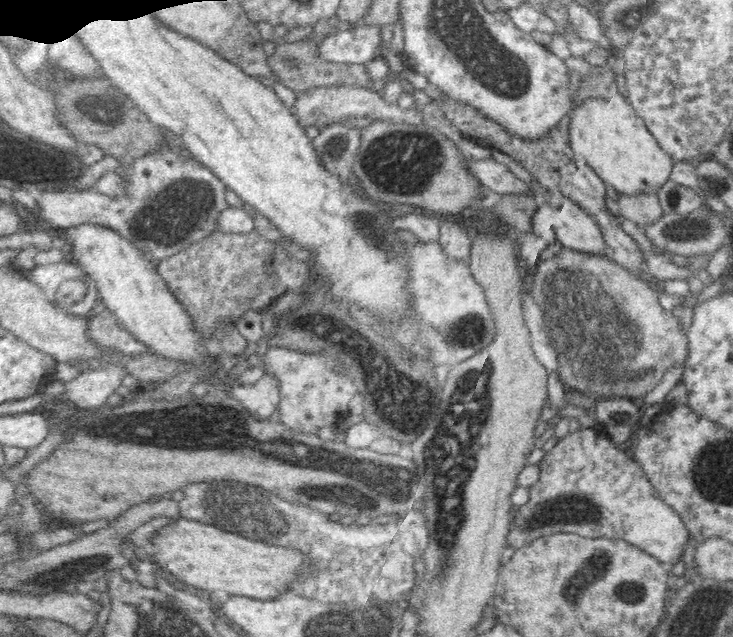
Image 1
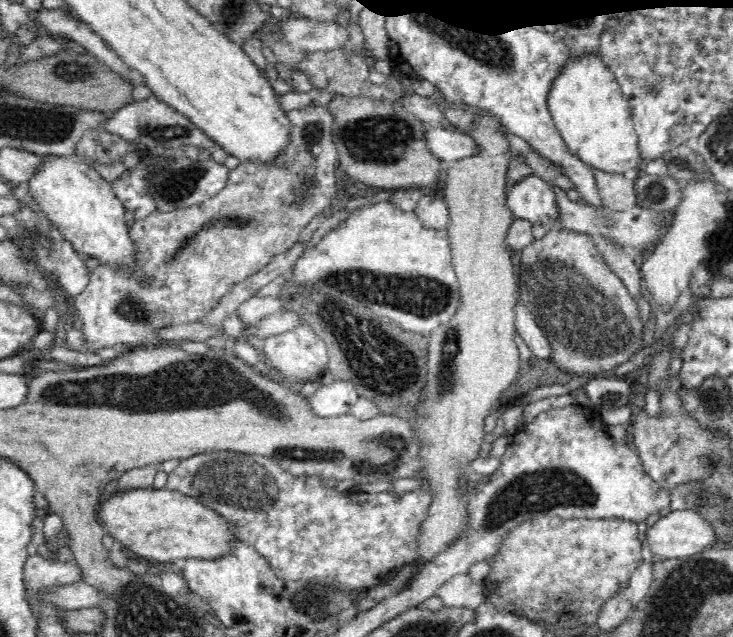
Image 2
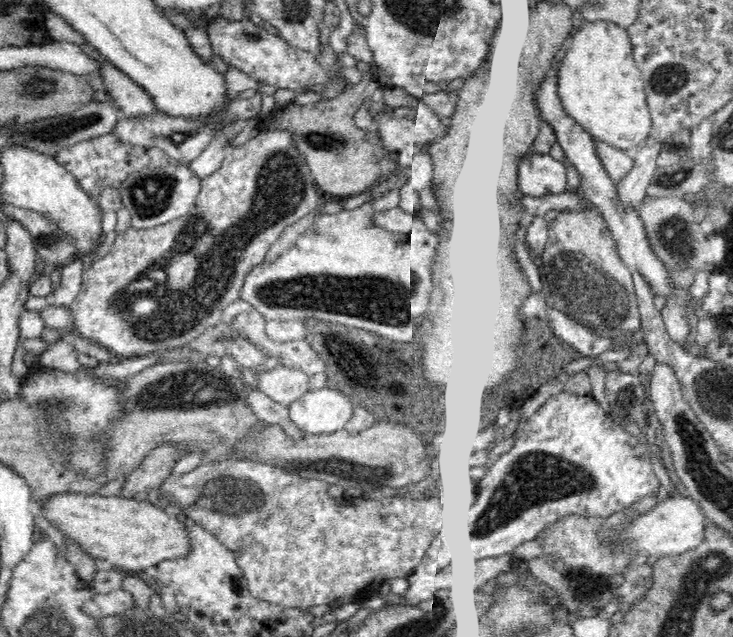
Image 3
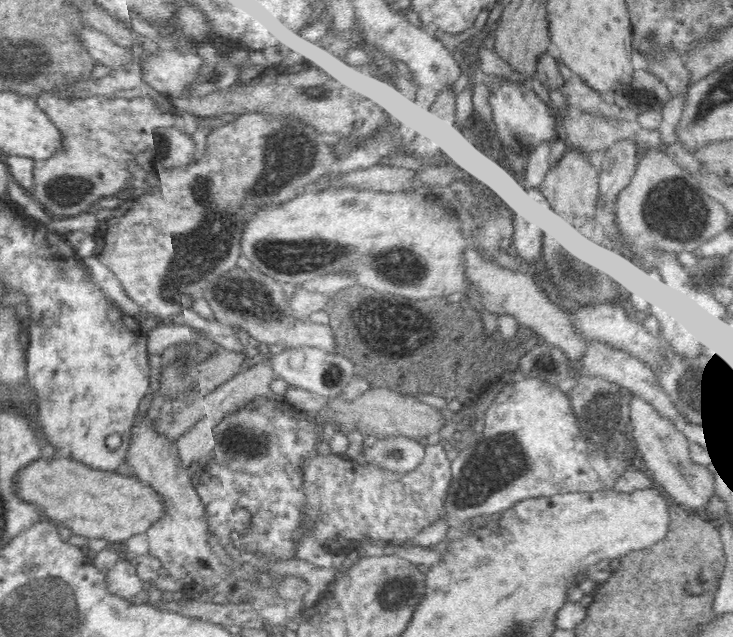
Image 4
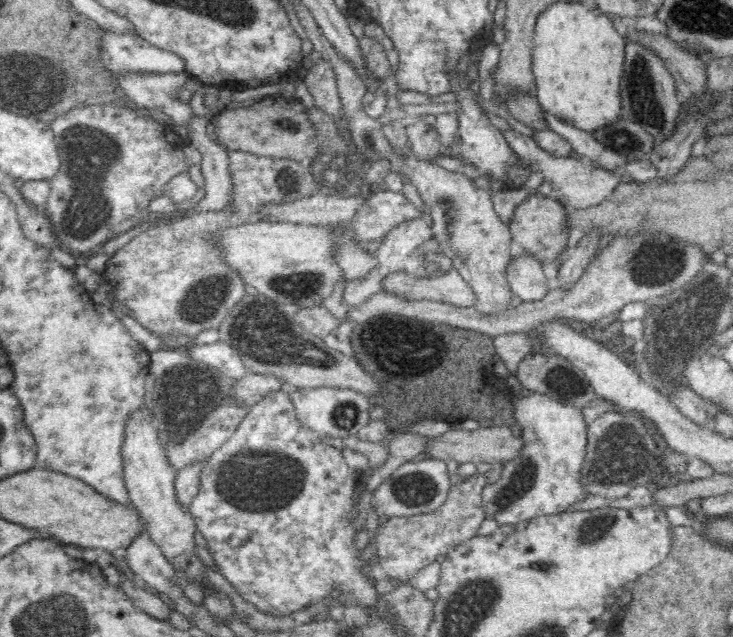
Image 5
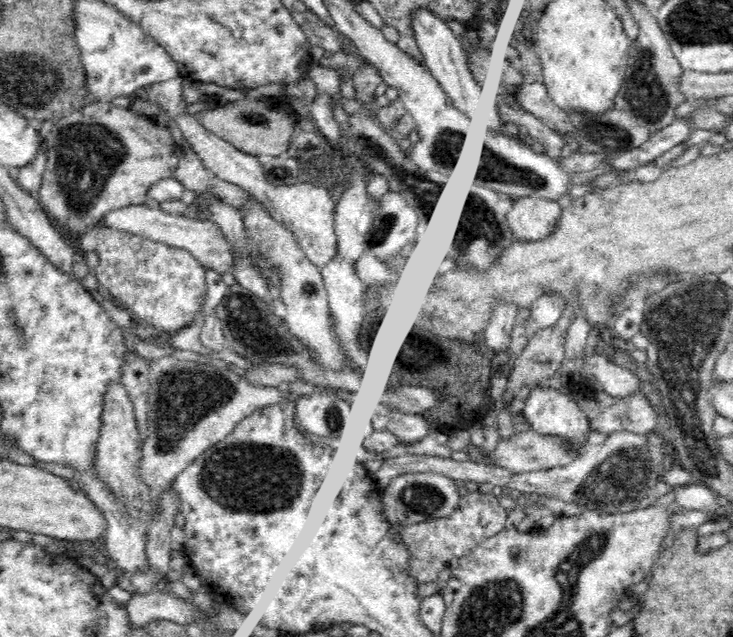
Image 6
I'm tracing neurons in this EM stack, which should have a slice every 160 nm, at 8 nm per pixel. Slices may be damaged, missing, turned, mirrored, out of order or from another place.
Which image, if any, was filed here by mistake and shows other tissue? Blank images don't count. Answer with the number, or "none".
none

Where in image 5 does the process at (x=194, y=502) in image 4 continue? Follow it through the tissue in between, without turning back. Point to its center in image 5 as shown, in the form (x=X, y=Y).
(x=151, y=481)

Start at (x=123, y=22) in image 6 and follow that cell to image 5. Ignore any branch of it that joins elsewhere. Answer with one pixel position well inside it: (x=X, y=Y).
(x=121, y=53)

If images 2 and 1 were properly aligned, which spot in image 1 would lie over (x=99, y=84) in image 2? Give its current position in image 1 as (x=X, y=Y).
(x=110, y=122)

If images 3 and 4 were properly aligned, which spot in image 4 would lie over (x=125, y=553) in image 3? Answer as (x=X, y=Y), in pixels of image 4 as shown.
(x=125, y=528)

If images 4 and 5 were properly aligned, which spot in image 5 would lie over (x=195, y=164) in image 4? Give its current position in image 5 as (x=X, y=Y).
(x=206, y=201)

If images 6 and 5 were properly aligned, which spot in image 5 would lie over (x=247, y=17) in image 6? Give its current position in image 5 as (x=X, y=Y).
(x=250, y=18)

